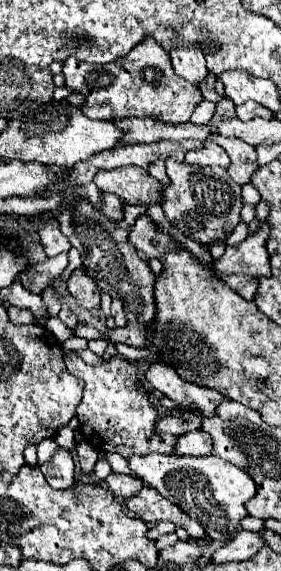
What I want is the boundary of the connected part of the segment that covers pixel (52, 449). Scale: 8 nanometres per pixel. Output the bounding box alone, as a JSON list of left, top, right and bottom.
[36,438,59,465]

